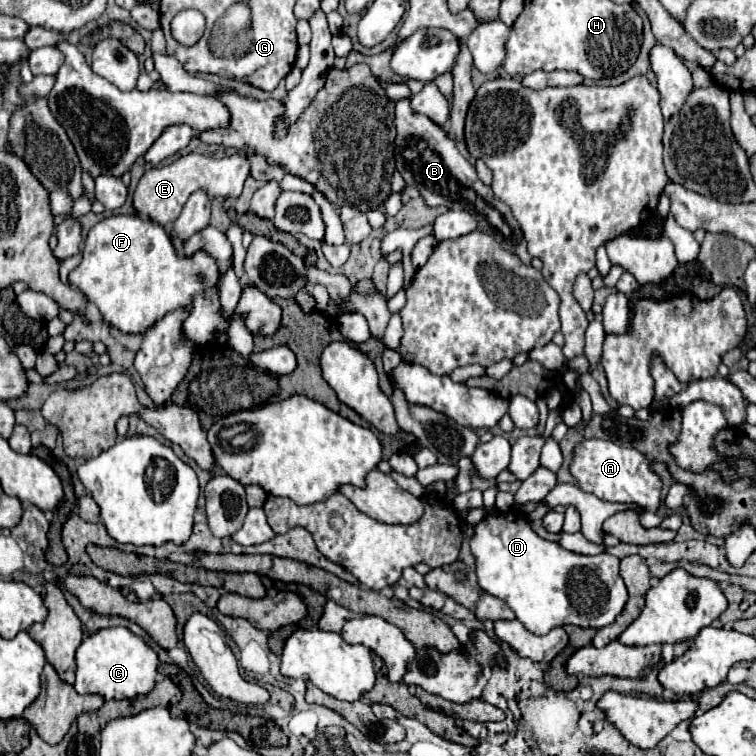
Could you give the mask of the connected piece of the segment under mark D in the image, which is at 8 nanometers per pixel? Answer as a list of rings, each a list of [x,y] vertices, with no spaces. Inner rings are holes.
[[[519,511],[491,513],[479,525],[475,525],[475,535],[471,537],[471,553],[477,565],[479,587],[485,593],[505,601],[515,617],[525,625],[525,629],[535,635],[547,635],[551,629],[563,625],[575,625],[583,629],[607,627],[615,621],[627,603],[627,589],[619,575],[619,559],[615,555],[601,553],[587,557],[571,553],[561,545],[535,535],[527,515]]]

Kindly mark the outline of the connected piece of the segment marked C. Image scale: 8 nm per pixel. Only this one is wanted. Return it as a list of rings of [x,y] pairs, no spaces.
[[[125,627],[101,629],[83,639],[77,649],[77,681],[75,691],[97,693],[103,699],[133,699],[137,695],[147,695],[155,687],[157,677],[157,653],[137,635]]]

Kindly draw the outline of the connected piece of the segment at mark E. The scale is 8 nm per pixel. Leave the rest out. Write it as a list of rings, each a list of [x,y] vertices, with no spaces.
[[[189,153],[189,155],[179,157],[175,163],[167,165],[167,167],[145,171],[145,175],[141,177],[137,191],[133,195],[133,205],[135,205],[139,215],[149,217],[151,221],[165,227],[167,223],[173,223],[177,219],[177,215],[181,213],[189,195],[199,191],[199,189],[205,191],[211,199],[215,199],[215,197],[223,197],[223,199],[239,197],[247,173],[249,173],[249,161],[245,155],[211,159],[207,155]]]

